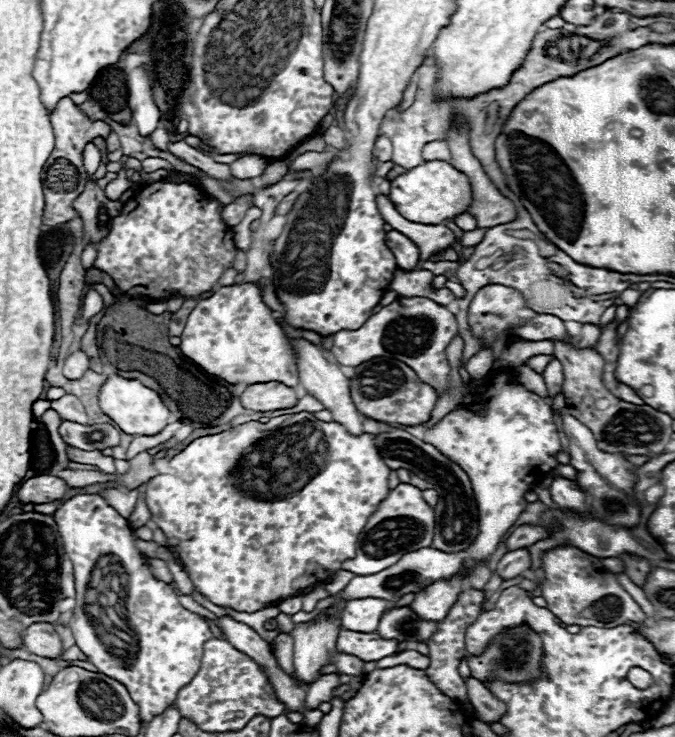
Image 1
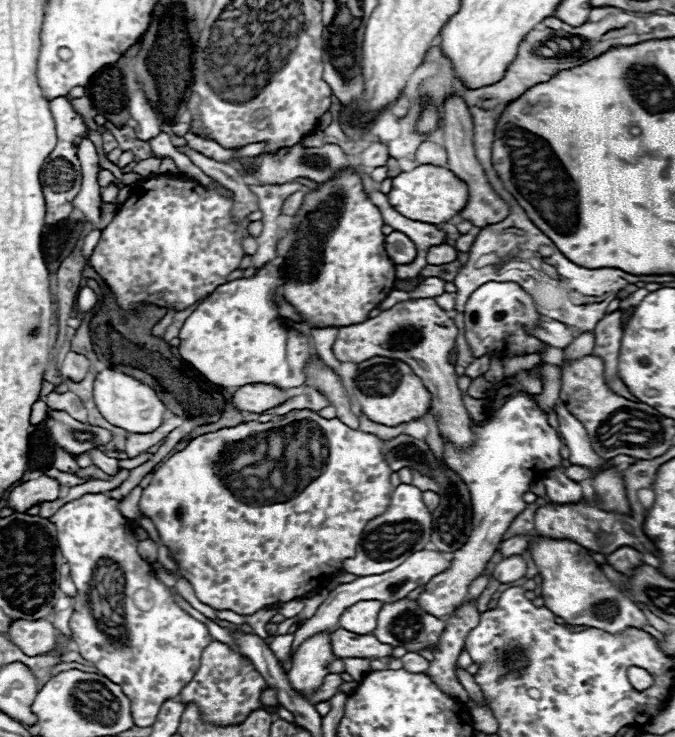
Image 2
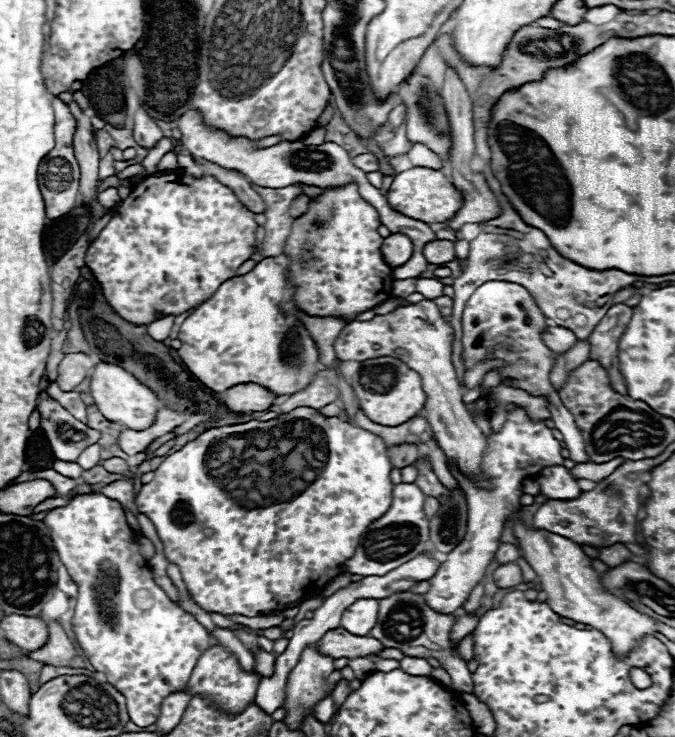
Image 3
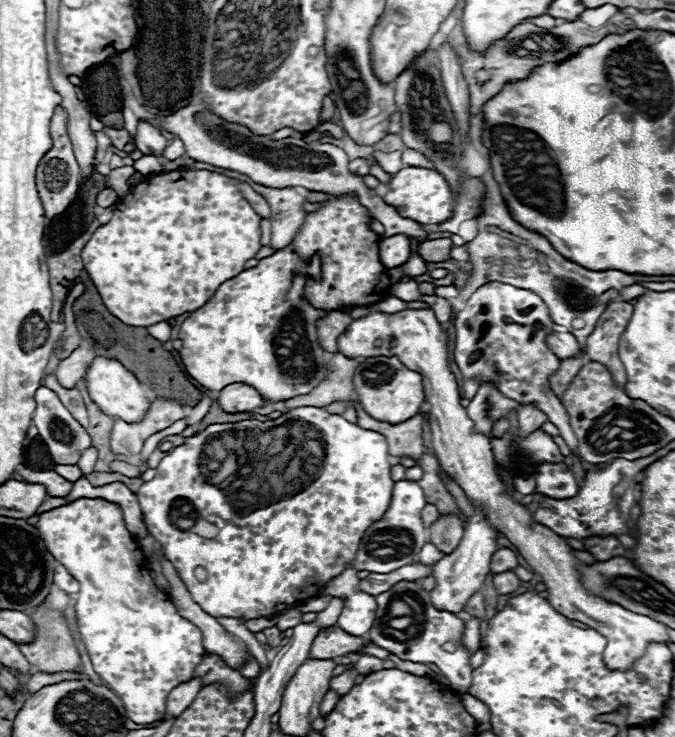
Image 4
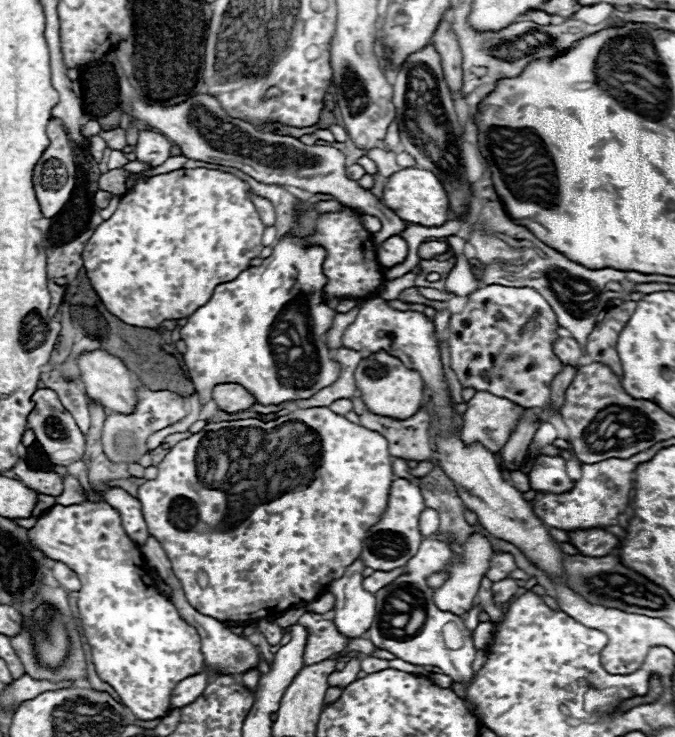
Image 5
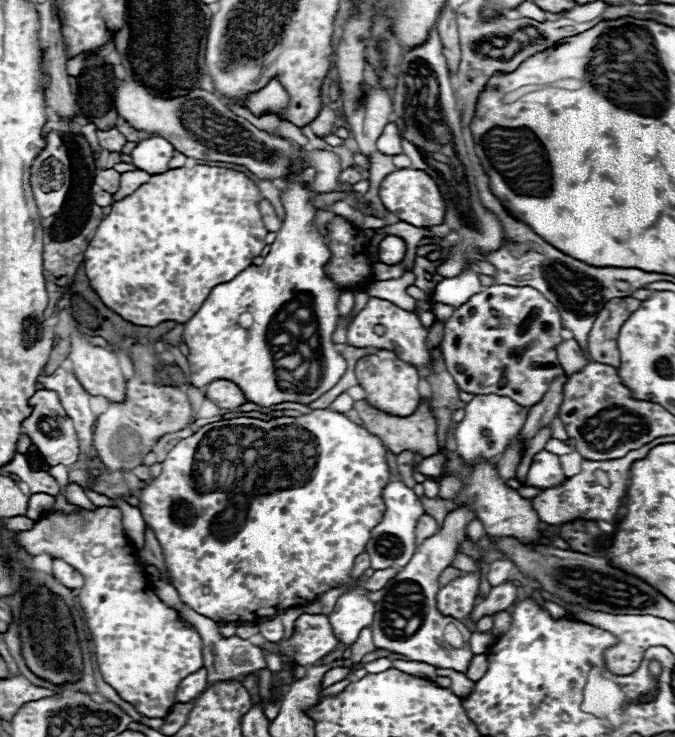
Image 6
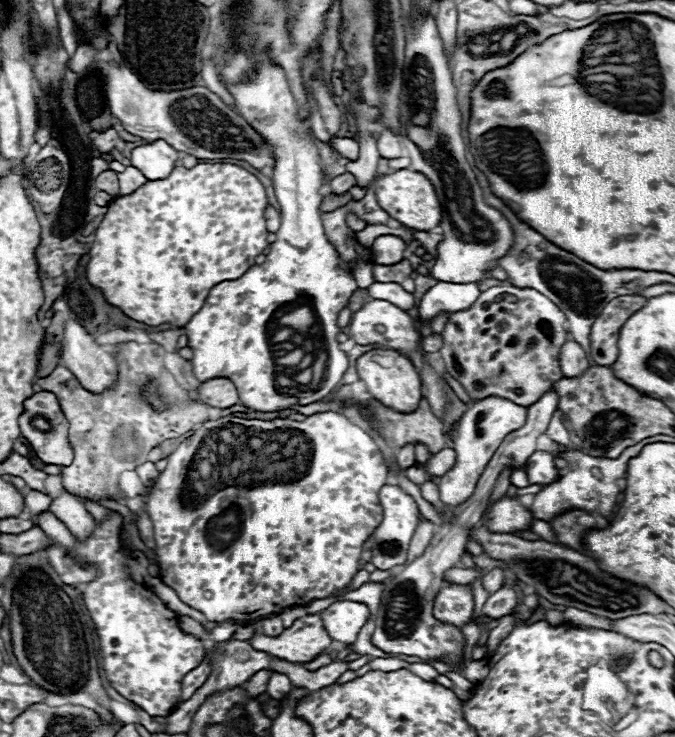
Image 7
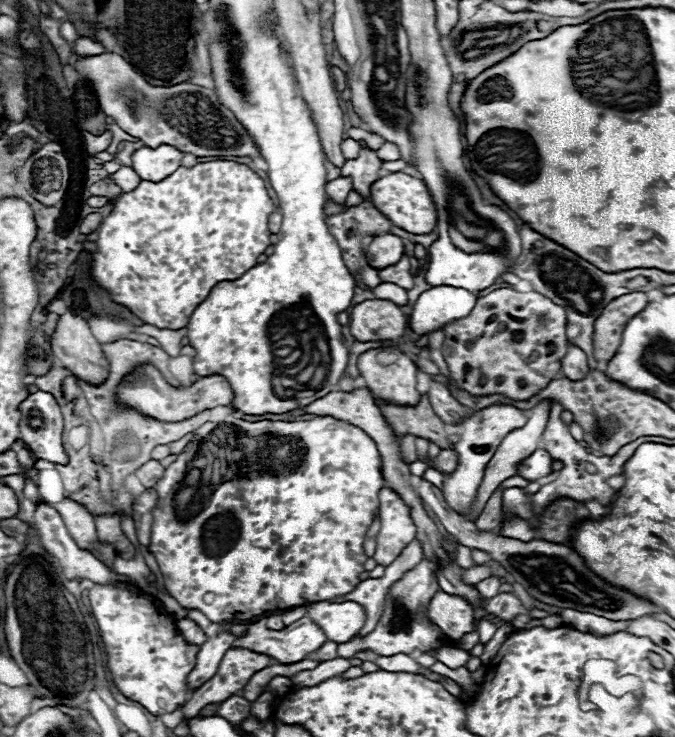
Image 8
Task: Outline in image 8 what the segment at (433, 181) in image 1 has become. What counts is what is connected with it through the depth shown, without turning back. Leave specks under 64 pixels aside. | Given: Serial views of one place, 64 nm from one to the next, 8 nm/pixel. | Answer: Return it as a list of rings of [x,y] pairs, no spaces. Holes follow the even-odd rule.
[[[392,172],[388,176],[378,178],[372,188],[372,202],[374,206],[388,216],[396,226],[412,232],[412,234],[428,234],[436,228],[438,222],[438,212],[436,212],[436,204],[428,192],[428,186],[424,184],[422,178],[416,178],[412,174],[406,172]]]

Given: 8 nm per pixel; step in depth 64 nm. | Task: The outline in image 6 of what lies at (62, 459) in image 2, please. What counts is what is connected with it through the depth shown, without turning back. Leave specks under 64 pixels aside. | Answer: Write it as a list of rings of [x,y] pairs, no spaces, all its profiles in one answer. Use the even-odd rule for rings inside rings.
[[[68,484],[66,486],[66,500],[70,502],[70,504],[76,504],[76,506],[82,506],[82,508],[94,508],[94,504],[88,500],[88,496],[86,496],[86,492],[78,486],[78,484]]]

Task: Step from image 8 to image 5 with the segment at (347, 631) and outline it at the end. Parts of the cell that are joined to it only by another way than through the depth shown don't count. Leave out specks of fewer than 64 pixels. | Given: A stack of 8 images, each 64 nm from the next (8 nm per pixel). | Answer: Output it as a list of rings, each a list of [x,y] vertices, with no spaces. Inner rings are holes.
[[[356,560],[346,568],[340,580],[334,580],[328,590],[336,596],[334,624],[346,638],[360,638],[372,624],[376,614],[376,600],[362,588],[362,570],[366,566]]]

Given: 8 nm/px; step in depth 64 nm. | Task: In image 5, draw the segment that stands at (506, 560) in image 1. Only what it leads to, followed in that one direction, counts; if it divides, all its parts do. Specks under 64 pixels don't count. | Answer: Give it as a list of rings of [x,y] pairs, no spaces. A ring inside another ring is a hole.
[[[504,578],[504,580],[498,580],[498,582],[492,582],[492,594],[494,594],[494,602],[496,604],[504,604],[508,602],[518,590],[518,584],[514,578]]]

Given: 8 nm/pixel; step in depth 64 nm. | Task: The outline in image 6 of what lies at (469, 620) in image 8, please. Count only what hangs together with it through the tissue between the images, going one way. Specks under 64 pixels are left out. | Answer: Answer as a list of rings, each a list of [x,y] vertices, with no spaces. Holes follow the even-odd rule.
[[[476,568],[476,572],[466,572],[464,576],[458,576],[450,580],[446,586],[442,586],[440,592],[436,594],[436,606],[440,614],[452,616],[456,620],[466,620],[474,608],[478,584],[480,584],[480,568]]]

